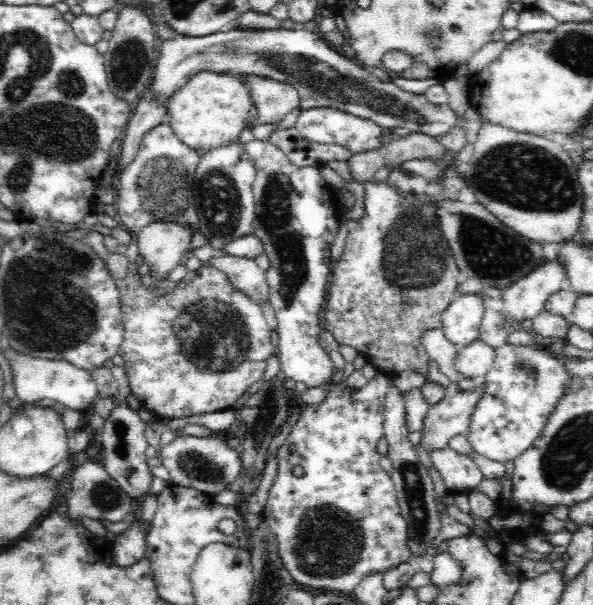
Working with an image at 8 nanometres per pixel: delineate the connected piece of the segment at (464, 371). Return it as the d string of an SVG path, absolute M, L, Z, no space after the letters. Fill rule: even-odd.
M478 338L458 349L454 367L462 377L474 380L476 376L486 376L494 362L495 350Z

